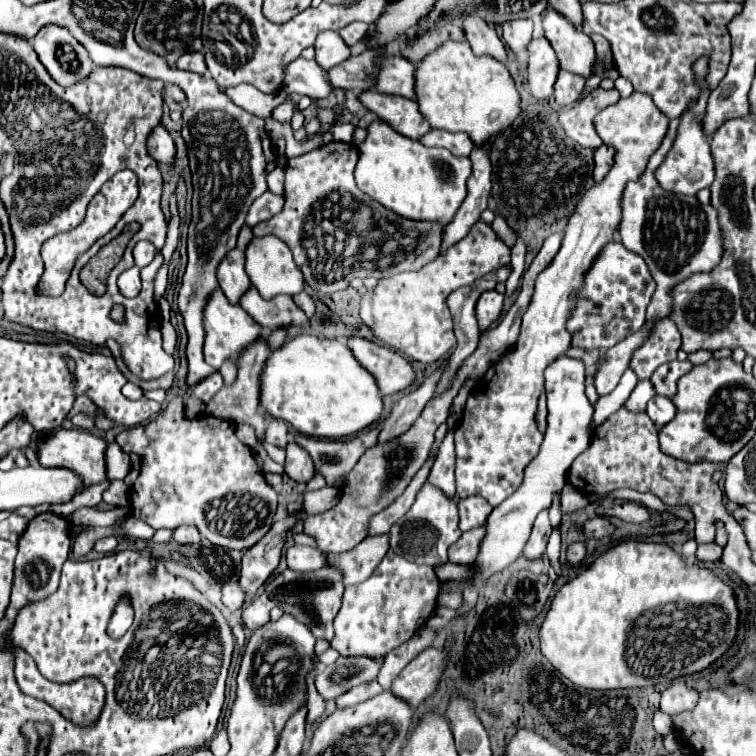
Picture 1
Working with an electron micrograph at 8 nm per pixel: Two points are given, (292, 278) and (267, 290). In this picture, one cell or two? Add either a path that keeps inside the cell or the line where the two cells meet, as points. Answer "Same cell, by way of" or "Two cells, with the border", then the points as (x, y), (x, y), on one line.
Same cell, by way of (279, 283)

